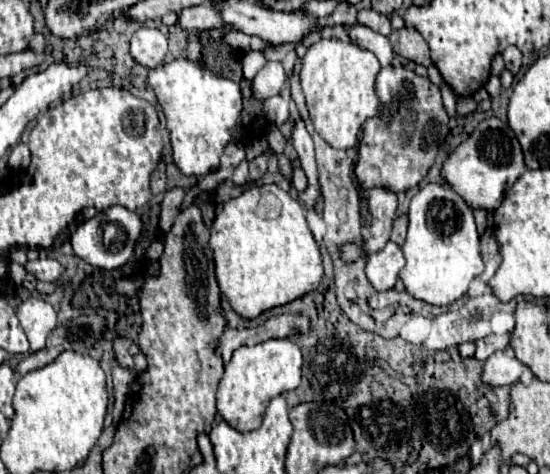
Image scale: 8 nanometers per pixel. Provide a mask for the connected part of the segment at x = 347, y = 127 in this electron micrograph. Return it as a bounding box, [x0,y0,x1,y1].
[300,39,380,149]

